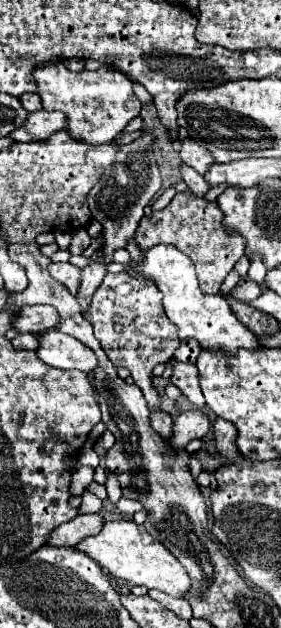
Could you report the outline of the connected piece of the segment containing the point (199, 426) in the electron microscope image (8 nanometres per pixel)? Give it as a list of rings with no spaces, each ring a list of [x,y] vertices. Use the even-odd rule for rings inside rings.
[[[196,408],[190,412],[182,412],[174,422],[174,434],[172,434],[172,442],[168,442],[168,446],[186,448],[186,444],[190,440],[206,436],[210,426],[212,426],[212,420],[204,410]]]

